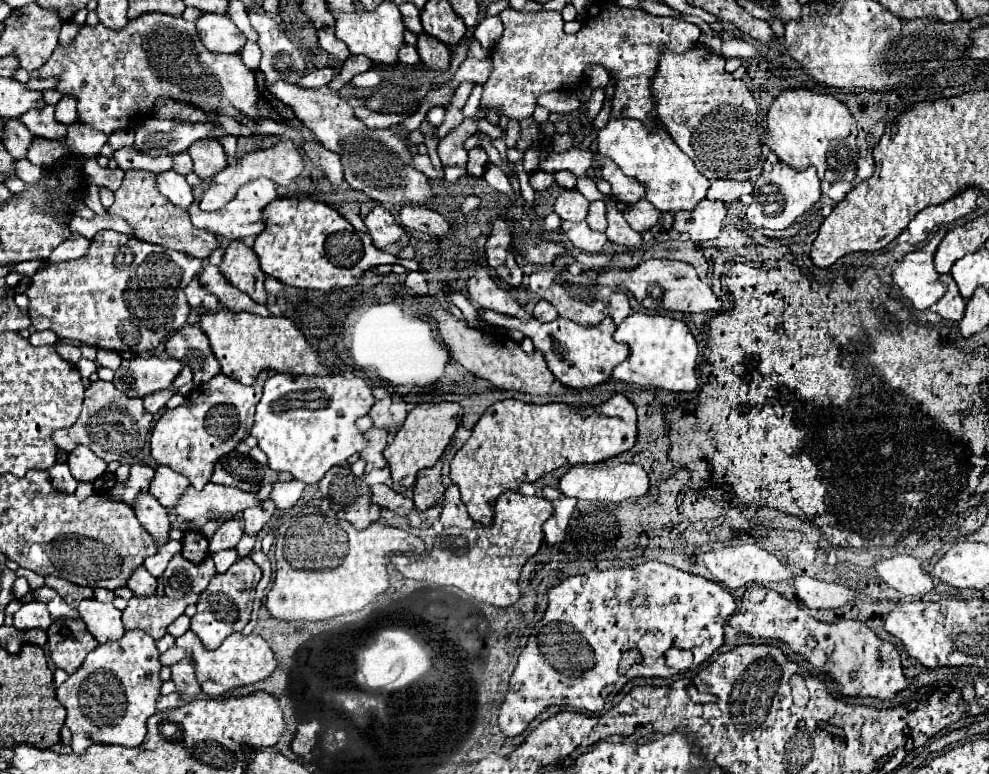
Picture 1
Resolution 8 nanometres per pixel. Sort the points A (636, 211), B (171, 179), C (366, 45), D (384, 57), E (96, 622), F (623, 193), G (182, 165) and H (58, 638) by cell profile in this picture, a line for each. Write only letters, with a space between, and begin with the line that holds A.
A
B
C D
E
F
G
H

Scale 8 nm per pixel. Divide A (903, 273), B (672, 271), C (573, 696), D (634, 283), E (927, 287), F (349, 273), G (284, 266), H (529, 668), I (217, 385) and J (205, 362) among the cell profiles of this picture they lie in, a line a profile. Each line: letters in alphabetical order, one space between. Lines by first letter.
A E
B D
C H
F G
I
J

